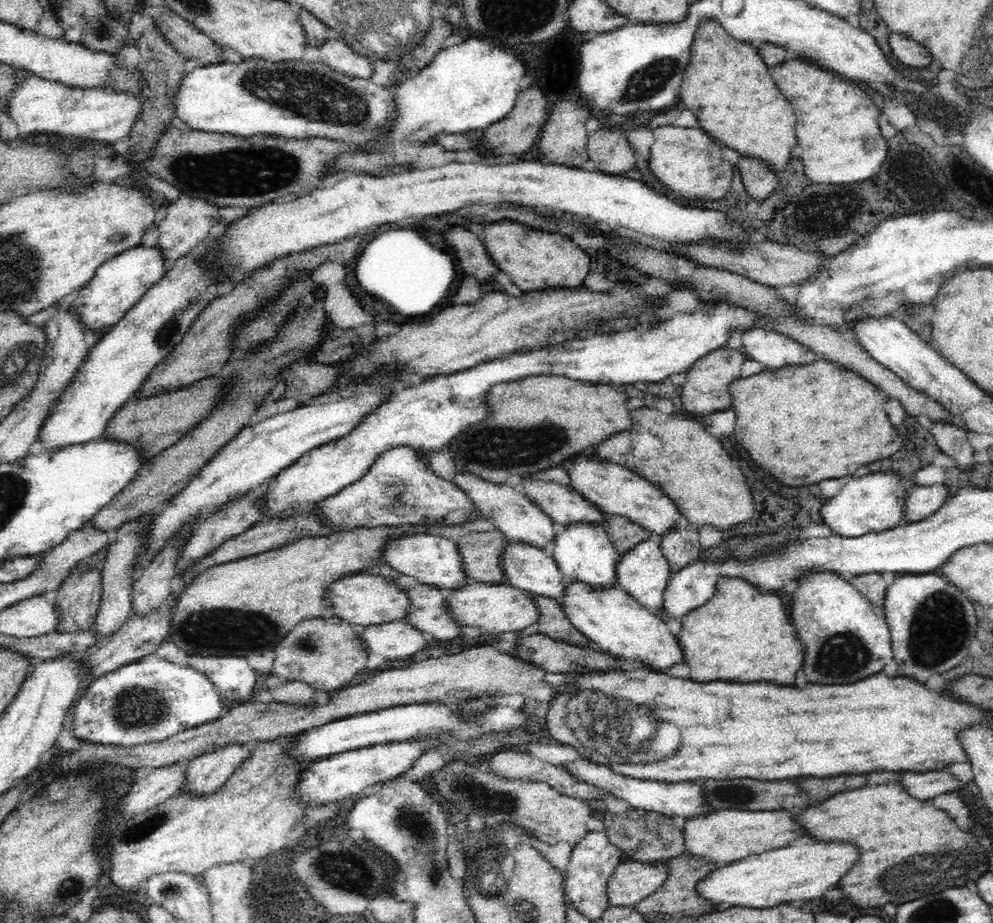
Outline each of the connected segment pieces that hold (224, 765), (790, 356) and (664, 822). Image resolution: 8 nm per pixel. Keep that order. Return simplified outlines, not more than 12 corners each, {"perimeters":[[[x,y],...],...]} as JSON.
{"perimeters":[[[225,745],[189,761],[181,790],[216,792],[250,756]],[[768,328],[750,329],[741,349],[767,369],[808,364],[817,354]],[[640,809],[604,814],[624,860],[685,852],[672,817]]]}

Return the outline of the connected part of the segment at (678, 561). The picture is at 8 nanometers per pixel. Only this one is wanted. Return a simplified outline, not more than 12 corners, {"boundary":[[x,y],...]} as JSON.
{"boundary":[[685,519],[660,539],[674,573],[698,560],[698,532]]}

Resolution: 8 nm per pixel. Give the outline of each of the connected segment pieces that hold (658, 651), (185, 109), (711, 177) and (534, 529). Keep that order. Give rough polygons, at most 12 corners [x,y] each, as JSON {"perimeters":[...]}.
{"perimeters":[[[566,583],[570,624],[653,670],[684,660],[678,636],[618,586]],[[245,59],[180,78],[202,132],[364,147],[388,88],[317,60]],[[654,128],[650,172],[684,198],[720,200],[734,166],[696,128]],[[452,472],[511,542],[543,549],[556,523],[523,492]]]}

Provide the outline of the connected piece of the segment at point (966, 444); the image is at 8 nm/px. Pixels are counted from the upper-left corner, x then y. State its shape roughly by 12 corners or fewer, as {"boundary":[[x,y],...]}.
{"boundary":[[934,422],[938,448],[962,471],[974,470],[966,427]]}

